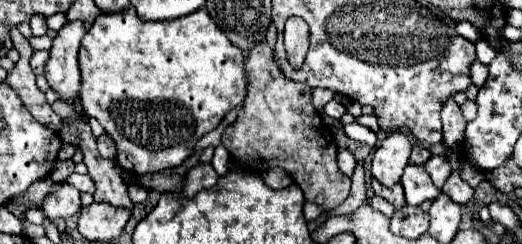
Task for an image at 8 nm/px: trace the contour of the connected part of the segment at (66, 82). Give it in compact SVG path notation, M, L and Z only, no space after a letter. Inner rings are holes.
M71 21L53 39L51 57L45 65L45 77L49 87L59 95L61 101L73 103L81 95L81 75L77 63L77 51L81 37L87 33L81 21Z

